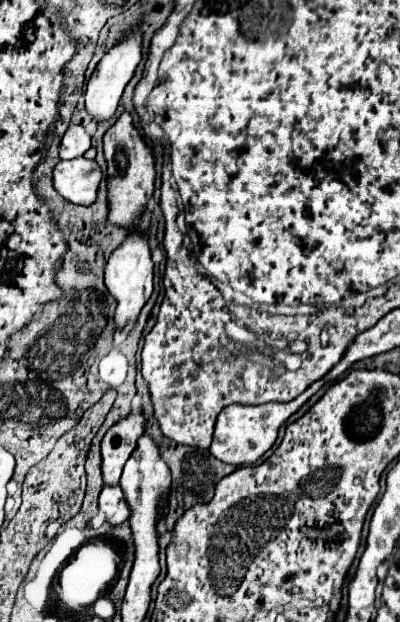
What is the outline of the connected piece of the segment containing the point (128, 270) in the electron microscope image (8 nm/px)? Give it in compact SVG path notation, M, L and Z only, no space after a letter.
M132 233L130 237L126 237L126 241L110 255L108 265L104 269L104 277L106 277L106 287L110 295L118 301L116 313L114 313L114 329L120 331L128 325L134 325L138 321L142 307L152 295L152 277L154 277L154 263L150 259L150 247L146 239L142 237L142 233Z

